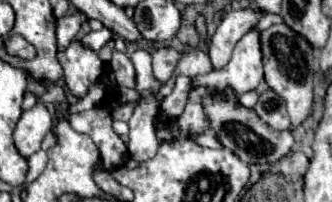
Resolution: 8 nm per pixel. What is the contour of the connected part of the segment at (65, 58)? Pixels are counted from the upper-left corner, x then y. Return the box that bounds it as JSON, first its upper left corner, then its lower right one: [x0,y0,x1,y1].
[58,40,104,94]

